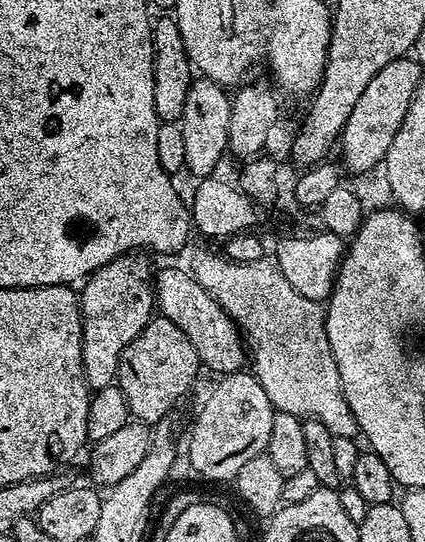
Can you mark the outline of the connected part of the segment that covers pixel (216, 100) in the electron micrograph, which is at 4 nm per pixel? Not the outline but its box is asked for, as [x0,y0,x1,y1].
[178,76,232,179]

